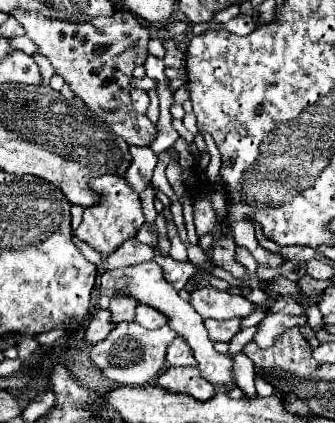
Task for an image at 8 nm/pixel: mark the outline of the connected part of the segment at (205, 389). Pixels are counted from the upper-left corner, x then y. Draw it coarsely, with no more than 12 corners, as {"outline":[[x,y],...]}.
{"outline":[[167,367],[153,385],[197,401],[215,387],[197,367]]}

